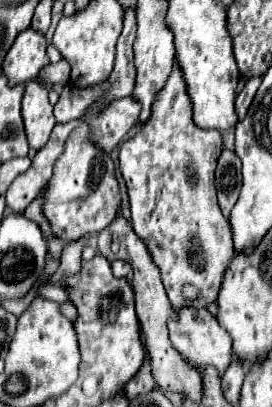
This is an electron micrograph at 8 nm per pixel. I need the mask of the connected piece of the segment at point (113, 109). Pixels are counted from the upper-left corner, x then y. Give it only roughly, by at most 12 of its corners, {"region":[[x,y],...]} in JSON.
{"region":[[114,100],[92,126],[92,140],[106,152],[140,124],[140,102]]}

